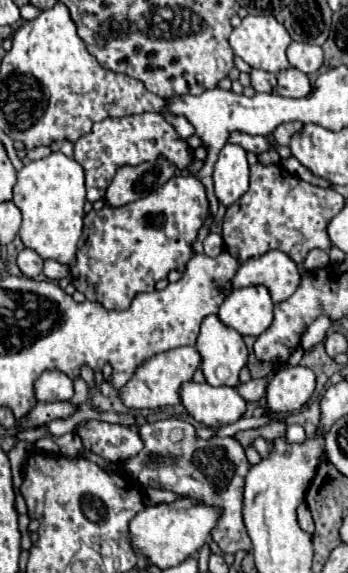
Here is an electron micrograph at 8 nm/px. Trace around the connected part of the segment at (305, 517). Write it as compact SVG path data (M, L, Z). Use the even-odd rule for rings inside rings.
M302 503L302 505L296 509L296 513L298 513L298 523L300 523L300 527L302 527L306 533L314 533L314 521L312 521L312 515L310 515L310 511L308 511L308 505Z

